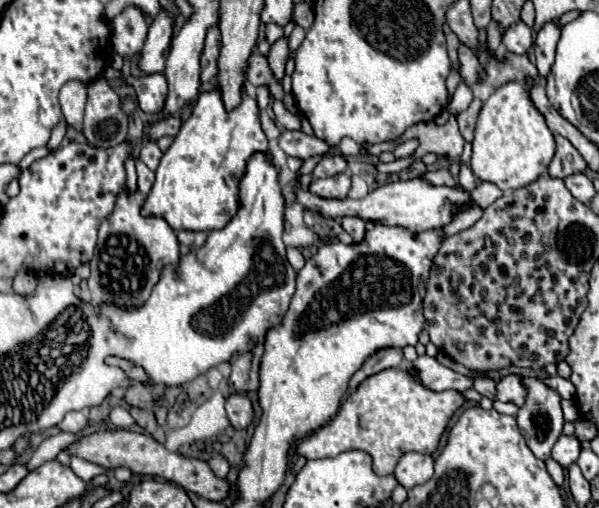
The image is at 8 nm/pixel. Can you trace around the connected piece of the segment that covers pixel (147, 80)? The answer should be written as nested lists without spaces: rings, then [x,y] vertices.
[[[162,73],[154,75],[142,75],[134,79],[134,89],[138,97],[138,105],[144,113],[158,113],[162,111],[168,95],[166,77]]]

